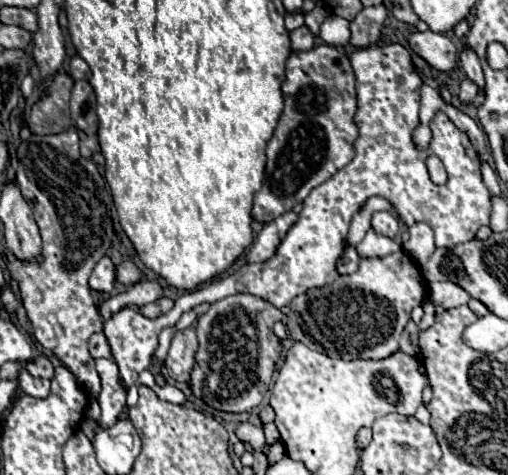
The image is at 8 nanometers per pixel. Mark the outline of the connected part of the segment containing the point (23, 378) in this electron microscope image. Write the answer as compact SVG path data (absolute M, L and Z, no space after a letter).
M24 371L20 377L20 389L30 395L30 397L38 397L38 399L44 399L50 395L50 379L32 379L28 375L28 371Z

